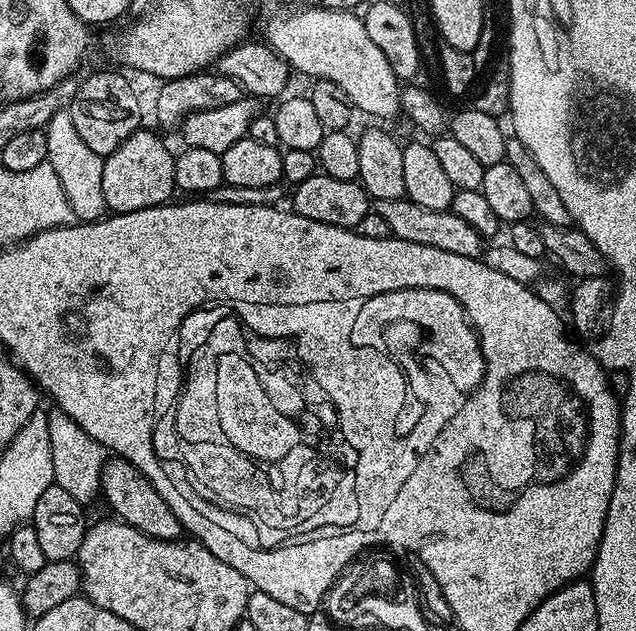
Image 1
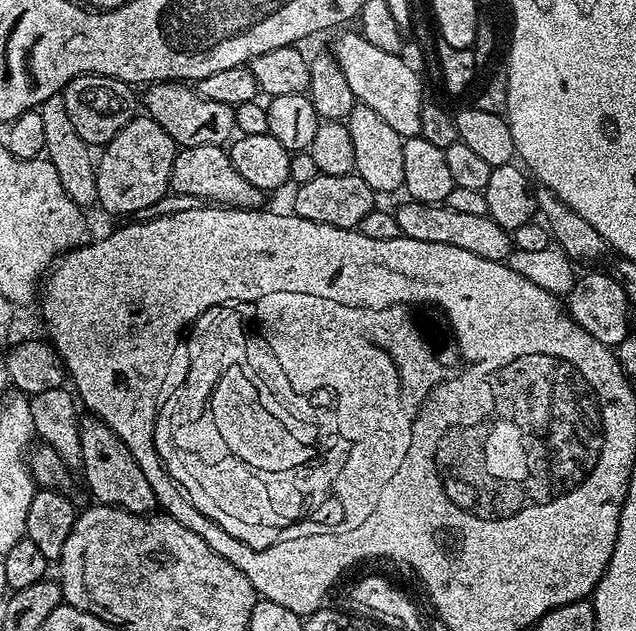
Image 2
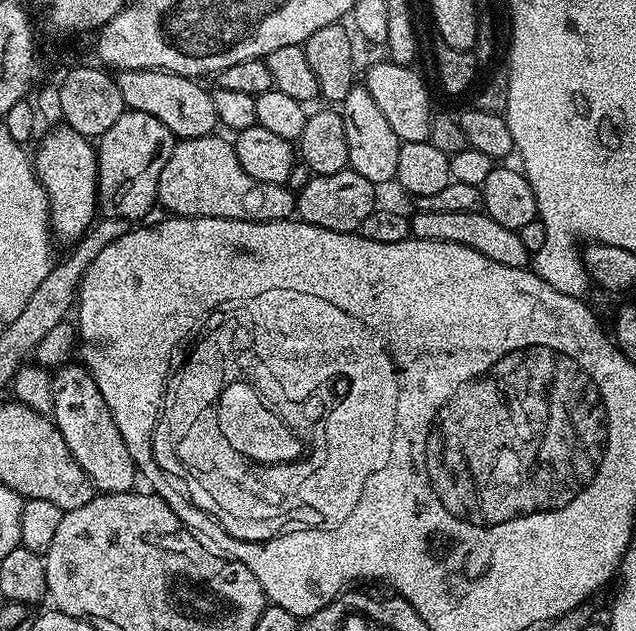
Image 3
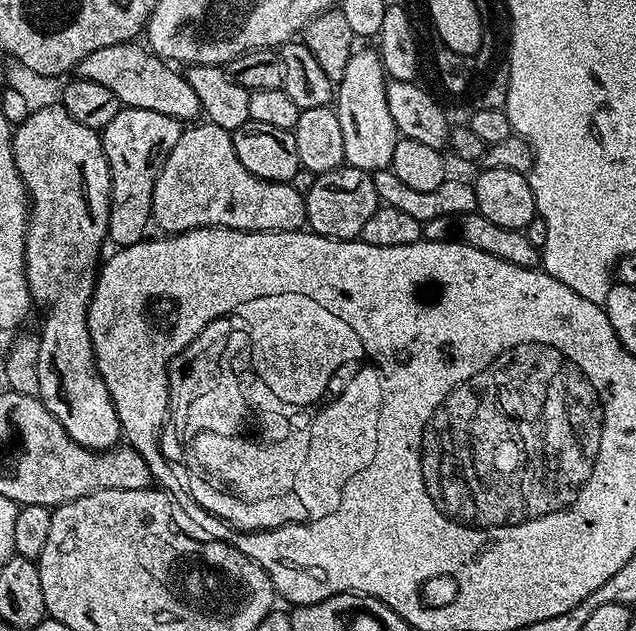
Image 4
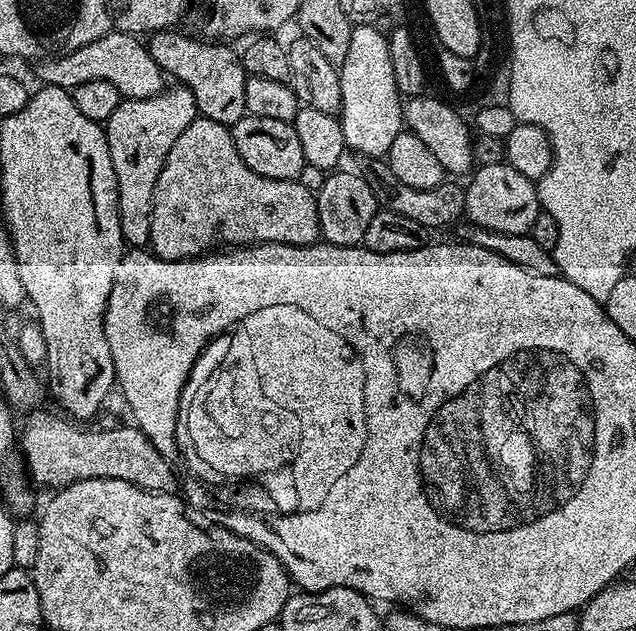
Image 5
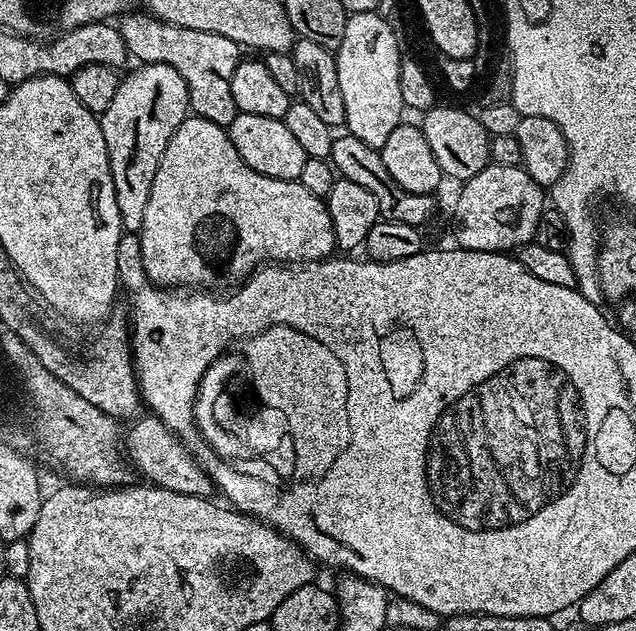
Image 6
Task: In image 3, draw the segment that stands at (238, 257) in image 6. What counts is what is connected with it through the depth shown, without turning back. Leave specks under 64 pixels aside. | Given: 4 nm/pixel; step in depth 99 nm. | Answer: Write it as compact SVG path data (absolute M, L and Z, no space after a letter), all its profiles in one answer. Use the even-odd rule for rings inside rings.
M220 134L180 140L170 154L170 162L162 166L162 178L158 178L159 207L172 216L205 216L206 218L234 218L248 226L272 226L284 222L296 210L296 193L283 184L274 182L258 182L258 178L250 178L246 170L238 162L235 143L231 139L223 140Z

